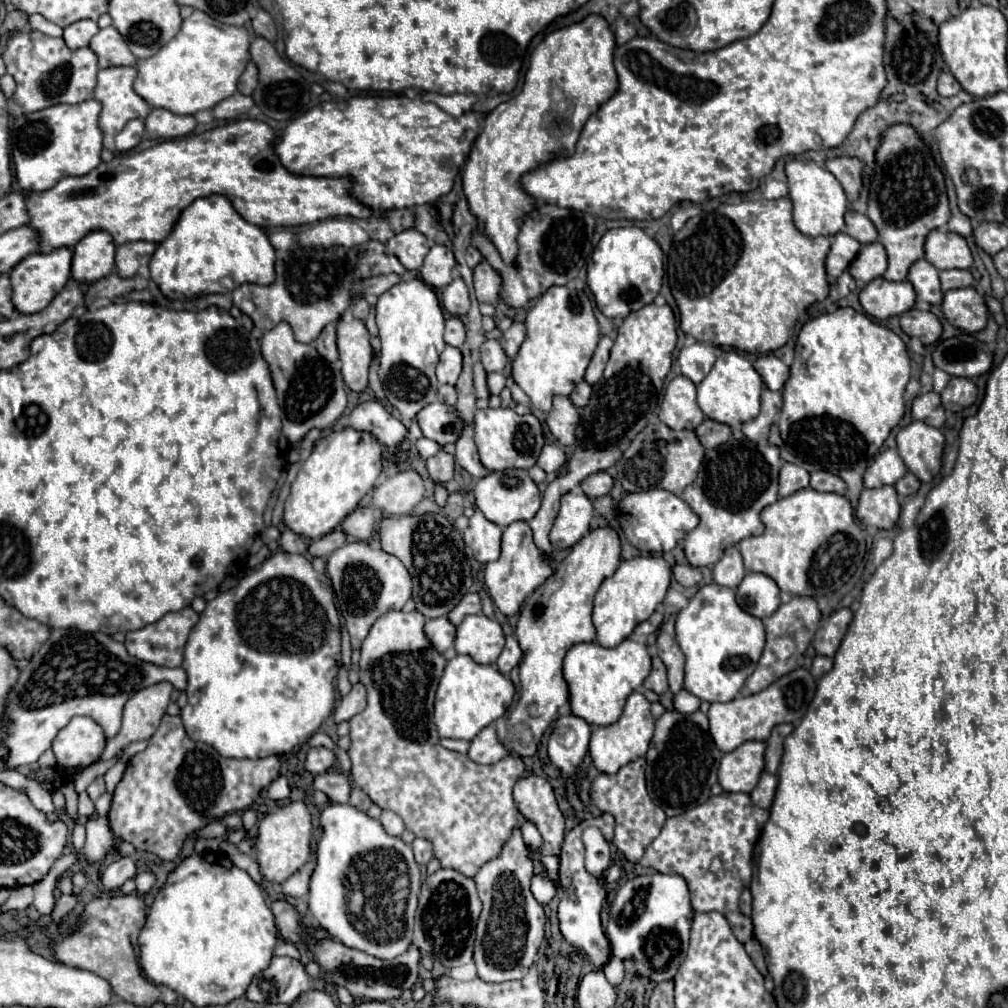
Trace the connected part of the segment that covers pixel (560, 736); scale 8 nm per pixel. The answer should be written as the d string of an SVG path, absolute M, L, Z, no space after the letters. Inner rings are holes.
M563 715L555 721L549 737L549 759L569 777L583 761L591 737L591 725L577 715Z

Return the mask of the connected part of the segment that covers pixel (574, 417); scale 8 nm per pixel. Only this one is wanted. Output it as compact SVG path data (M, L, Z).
M555 395L553 407L547 413L545 421L547 421L551 435L561 445L573 445L575 443L575 425L579 423L579 413L577 413L575 405L571 405L569 397Z

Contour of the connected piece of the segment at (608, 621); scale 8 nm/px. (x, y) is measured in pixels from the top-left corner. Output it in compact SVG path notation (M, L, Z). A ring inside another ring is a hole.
M639 555L627 561L621 561L613 577L605 579L595 595L593 623L597 629L597 641L603 647L615 647L619 641L627 639L633 629L649 619L657 605L665 599L665 593L671 583L671 565L661 555Z

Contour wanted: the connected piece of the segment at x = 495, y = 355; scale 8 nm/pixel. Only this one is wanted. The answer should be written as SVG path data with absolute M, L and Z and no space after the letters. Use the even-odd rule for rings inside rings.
M497 339L485 341L485 343L479 347L479 353L481 353L483 369L485 369L487 373L503 371L503 367L507 365L507 355L503 353L503 349L501 349L501 345L499 345Z

